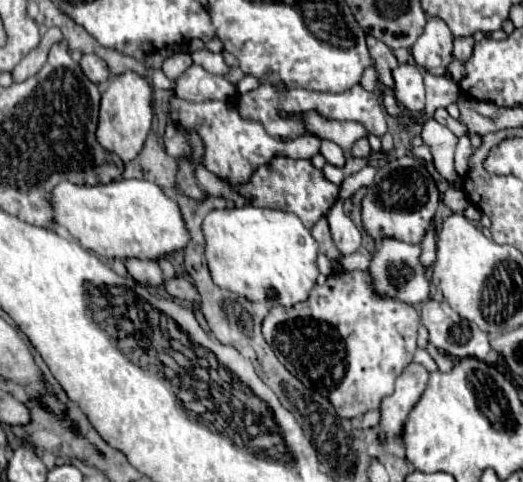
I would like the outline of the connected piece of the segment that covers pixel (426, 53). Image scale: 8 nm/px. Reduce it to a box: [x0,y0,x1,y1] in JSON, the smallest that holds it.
[412,18,454,76]

